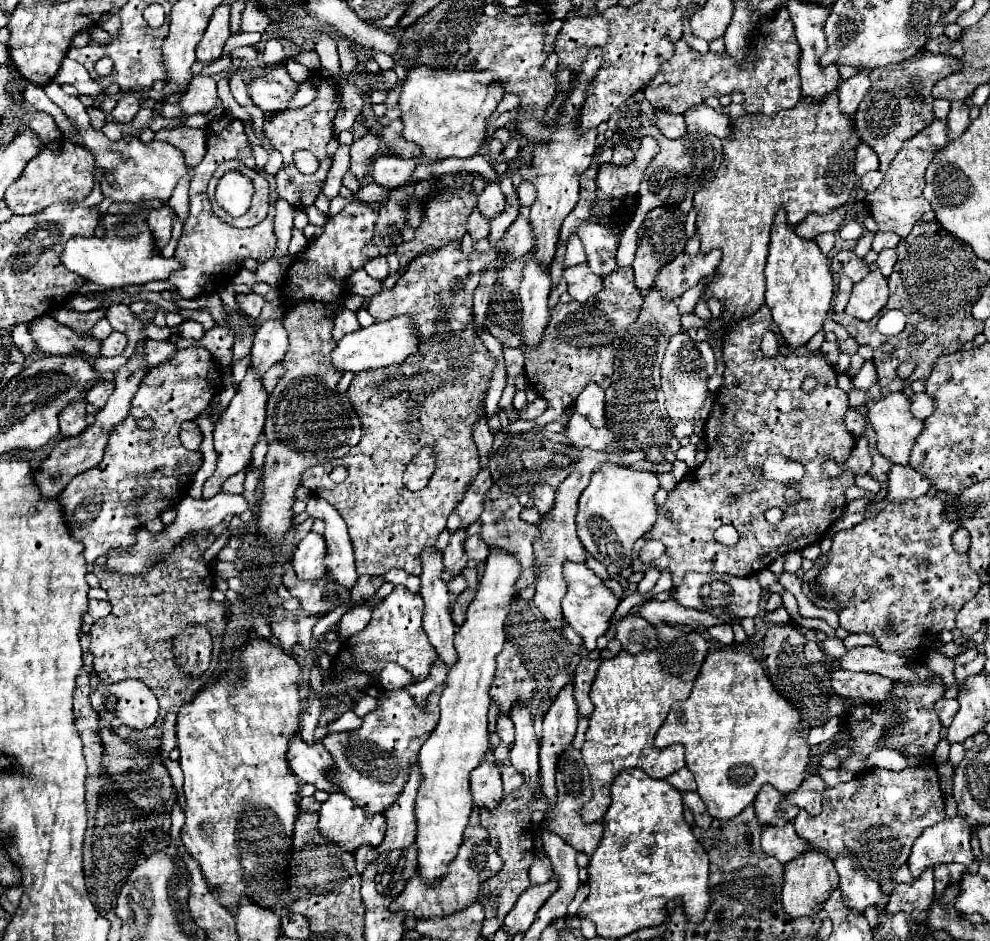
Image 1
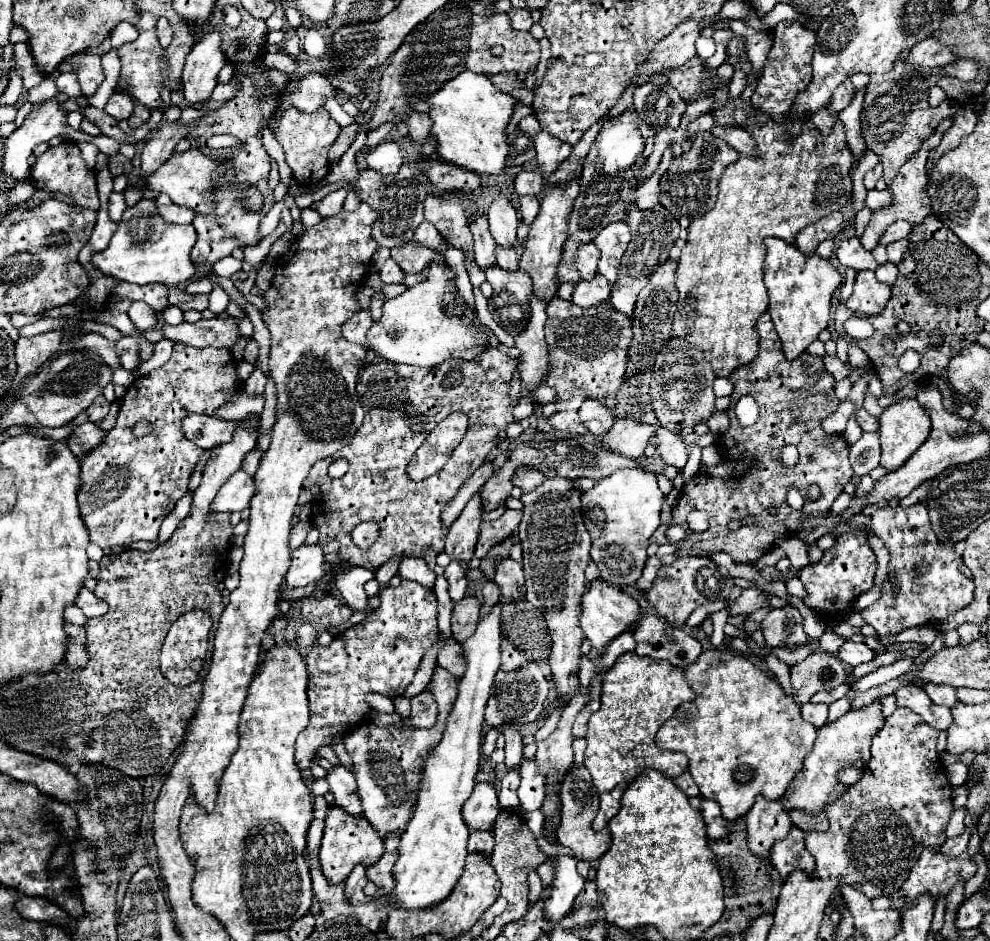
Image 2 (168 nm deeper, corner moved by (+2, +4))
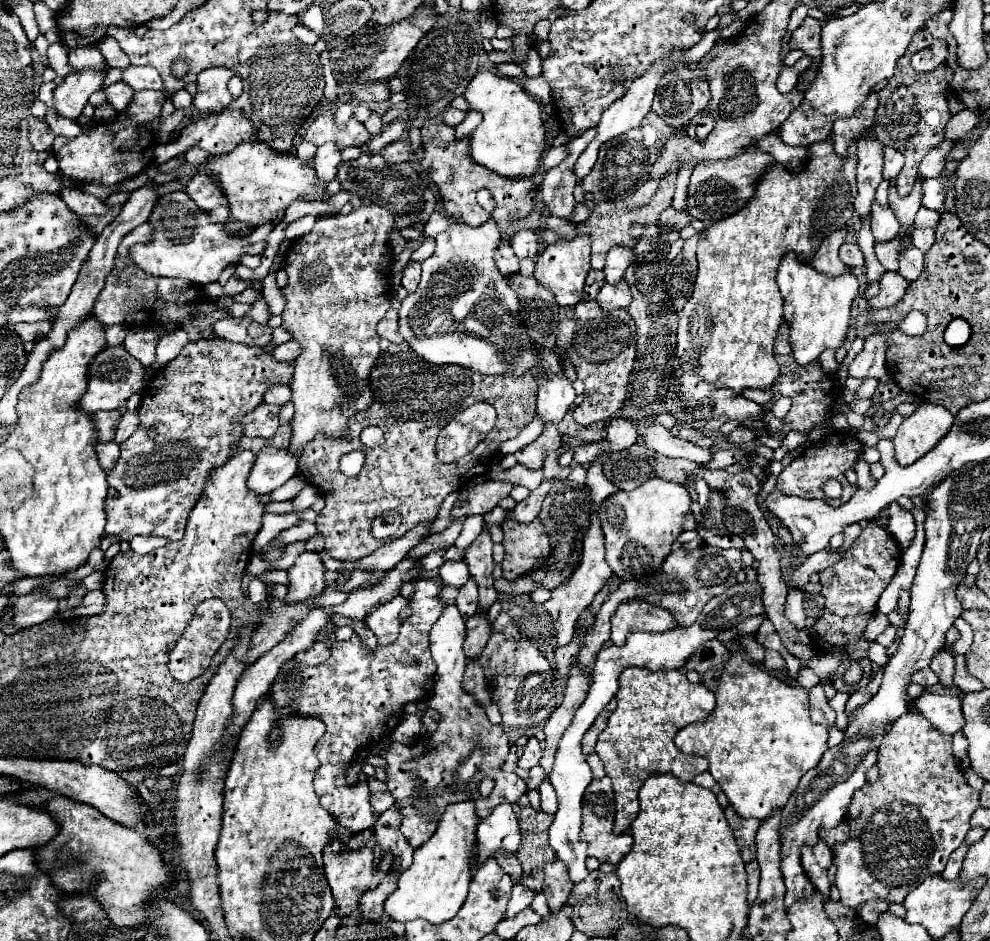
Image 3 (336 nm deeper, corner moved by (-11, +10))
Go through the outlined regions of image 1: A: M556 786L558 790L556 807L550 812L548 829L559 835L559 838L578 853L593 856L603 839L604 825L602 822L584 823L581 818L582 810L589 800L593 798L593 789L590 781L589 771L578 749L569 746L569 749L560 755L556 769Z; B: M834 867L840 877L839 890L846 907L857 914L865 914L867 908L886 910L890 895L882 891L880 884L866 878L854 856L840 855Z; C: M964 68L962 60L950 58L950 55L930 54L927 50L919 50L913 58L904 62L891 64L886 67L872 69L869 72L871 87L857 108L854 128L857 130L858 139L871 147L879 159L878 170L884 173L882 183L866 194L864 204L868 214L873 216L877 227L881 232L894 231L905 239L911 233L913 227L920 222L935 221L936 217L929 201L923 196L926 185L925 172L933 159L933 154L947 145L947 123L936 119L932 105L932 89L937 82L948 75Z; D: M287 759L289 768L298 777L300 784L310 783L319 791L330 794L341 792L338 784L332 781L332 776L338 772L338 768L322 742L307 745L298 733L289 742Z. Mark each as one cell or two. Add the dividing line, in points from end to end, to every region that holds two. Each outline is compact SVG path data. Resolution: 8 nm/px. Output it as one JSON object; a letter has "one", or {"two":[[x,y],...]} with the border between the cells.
{"A":"one","B":"one","C":{"two":[[935,117],[924,129],[912,136],[903,145],[890,162],[884,174]]},"D":"one"}

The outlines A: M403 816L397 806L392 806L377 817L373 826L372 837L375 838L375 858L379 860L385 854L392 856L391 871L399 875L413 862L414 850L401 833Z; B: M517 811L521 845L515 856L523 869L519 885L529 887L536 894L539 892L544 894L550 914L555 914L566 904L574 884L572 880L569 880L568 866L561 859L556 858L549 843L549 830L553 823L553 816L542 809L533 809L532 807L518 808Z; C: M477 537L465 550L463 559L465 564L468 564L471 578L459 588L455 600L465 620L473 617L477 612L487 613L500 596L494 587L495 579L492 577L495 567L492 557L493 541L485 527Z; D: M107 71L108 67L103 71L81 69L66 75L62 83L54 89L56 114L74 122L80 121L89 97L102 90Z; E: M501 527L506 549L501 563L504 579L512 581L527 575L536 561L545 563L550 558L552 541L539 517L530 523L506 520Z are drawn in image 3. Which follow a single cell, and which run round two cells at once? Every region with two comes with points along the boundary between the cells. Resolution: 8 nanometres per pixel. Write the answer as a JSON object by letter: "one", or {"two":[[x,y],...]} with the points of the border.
{"A":"one","B":{"two":[[555,858],[543,867],[544,878],[541,891]]},"C":{"two":[[472,577],[478,592],[478,611]]},"D":"one","E":"one"}

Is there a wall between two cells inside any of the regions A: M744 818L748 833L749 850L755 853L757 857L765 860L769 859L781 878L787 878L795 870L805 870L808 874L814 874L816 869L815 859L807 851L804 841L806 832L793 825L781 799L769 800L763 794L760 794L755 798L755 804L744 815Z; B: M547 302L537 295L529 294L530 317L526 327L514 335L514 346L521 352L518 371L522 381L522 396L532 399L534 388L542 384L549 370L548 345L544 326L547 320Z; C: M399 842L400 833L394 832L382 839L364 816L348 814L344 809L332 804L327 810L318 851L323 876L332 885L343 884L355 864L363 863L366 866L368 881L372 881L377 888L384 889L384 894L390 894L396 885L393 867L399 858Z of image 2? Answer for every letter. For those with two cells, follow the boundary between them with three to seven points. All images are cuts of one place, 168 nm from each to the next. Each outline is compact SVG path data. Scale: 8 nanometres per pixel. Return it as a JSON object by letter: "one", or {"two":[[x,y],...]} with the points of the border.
{"A":{"two":[[794,826],[770,848],[769,858]]},"B":"one","C":{"two":[[384,839],[382,853],[370,865],[366,866]]}}

